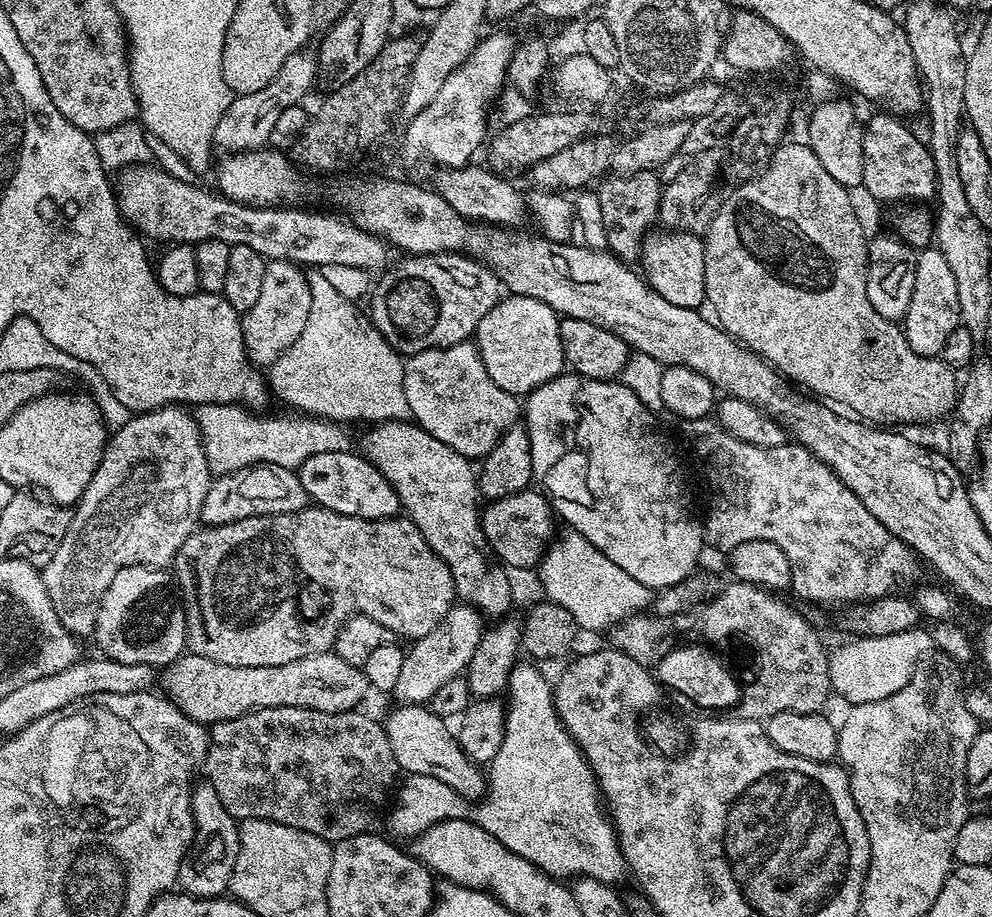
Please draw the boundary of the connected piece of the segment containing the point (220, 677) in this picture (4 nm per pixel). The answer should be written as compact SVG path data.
M335 651L314 654L310 658L298 658L298 662L286 662L282 666L258 666L257 668L254 666L226 666L222 662L214 662L205 656L185 654L179 656L173 664L167 665L167 667L163 669L162 684L163 680L163 695L167 697L167 699L171 700L172 703L176 705L176 709L182 714L186 714L191 720L205 726L211 726L213 724L217 724L218 722L222 722L223 720L229 720L230 718L244 716L247 712L254 712L258 708L277 708L278 706L294 706L295 708L309 708L310 710L322 710L323 712L351 712L359 709L361 705L363 705L360 703L363 702L364 695L369 695L370 692L368 687L368 679L364 676L364 669L350 666L350 662L342 662L342 658L338 658Z

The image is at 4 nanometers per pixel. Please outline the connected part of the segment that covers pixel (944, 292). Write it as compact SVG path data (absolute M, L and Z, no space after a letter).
M928 246L917 255L914 274L914 295L910 298L910 310L906 310L902 321L904 337L910 342L914 354L939 357L947 336L961 327L957 283L949 263L935 246Z

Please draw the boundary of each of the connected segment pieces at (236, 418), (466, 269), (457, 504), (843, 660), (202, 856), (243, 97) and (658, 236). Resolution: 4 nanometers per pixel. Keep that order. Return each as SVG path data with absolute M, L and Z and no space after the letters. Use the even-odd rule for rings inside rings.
M201 404L195 409L194 415L196 417L196 424L200 428L200 437L204 443L204 453L206 454L206 462L208 463L209 473L213 477L217 476L229 476L234 474L238 470L243 468L249 468L255 464L273 464L274 466L282 466L283 468L291 468L293 470L299 469L299 466L306 458L310 458L310 454L326 454L327 452L351 452L354 448L354 440L348 437L349 430L343 423L336 423L333 420L323 418L304 418L308 420L302 420L301 415L296 416L264 416L268 414L253 414L249 409L238 404Z
M437 252L434 256L417 256L415 254L409 255L407 258L400 258L400 260L391 265L383 273L384 276L380 281L376 280L374 287L370 292L370 299L372 298L372 324L371 327L375 329L378 336L385 340L393 348L393 350L400 354L401 357L407 358L418 354L422 350L430 350L431 348L448 348L450 345L465 343L476 331L477 324L489 313L489 310L502 298L502 285L497 278L495 272L492 271L488 265L475 260L472 257L463 253L447 253Z
M407 419L373 423L367 430L369 432L358 440L363 456L388 479L390 486L394 486L403 511L412 523L418 526L422 538L432 547L434 554L438 554L442 562L446 562L454 578L457 597L463 603L479 610L485 617L507 617L510 612L508 607L512 604L512 584L508 581L509 573L505 565L490 555L488 539L480 529L482 512L479 507L476 509L478 476L474 468L468 465L471 464L469 457L458 454L450 446L446 446L446 442L438 442L438 438L434 438L425 428Z
M924 626L898 634L852 638L849 644L840 644L829 651L828 673L833 693L848 700L849 705L878 702L890 694L898 694L898 690L910 682L921 660L932 651L932 634Z
M207 782L197 783L192 789L192 821L196 834L186 862L180 867L179 887L189 896L198 898L214 898L224 896L232 882L234 862L240 849L240 829L238 822L222 806L222 798L218 798L218 790Z
M305 46L299 52L290 54L286 62L282 62L282 70L262 90L254 90L254 94L239 94L230 102L229 108L218 122L212 136L213 145L217 149L228 148L229 153L243 154L263 149L269 143L274 126L281 113L290 107L303 105L308 91L318 80L318 56L311 47Z
M659 231L645 236L640 246L638 264L645 281L654 291L662 294L666 302L674 302L674 306L703 309L706 304L706 258L703 239L695 232Z

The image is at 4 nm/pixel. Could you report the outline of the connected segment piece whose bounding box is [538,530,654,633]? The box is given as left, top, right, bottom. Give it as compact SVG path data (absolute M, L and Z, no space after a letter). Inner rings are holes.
M571 530L565 533L545 552L538 573L540 584L548 595L545 597L562 606L562 610L570 610L577 629L603 633L624 617L641 613L647 609L644 608L647 604L649 607L653 603L653 589L642 586L638 578L630 578L622 566L614 566L614 562L610 562L610 558L606 558L606 554L602 554L602 550L594 547L582 534Z

